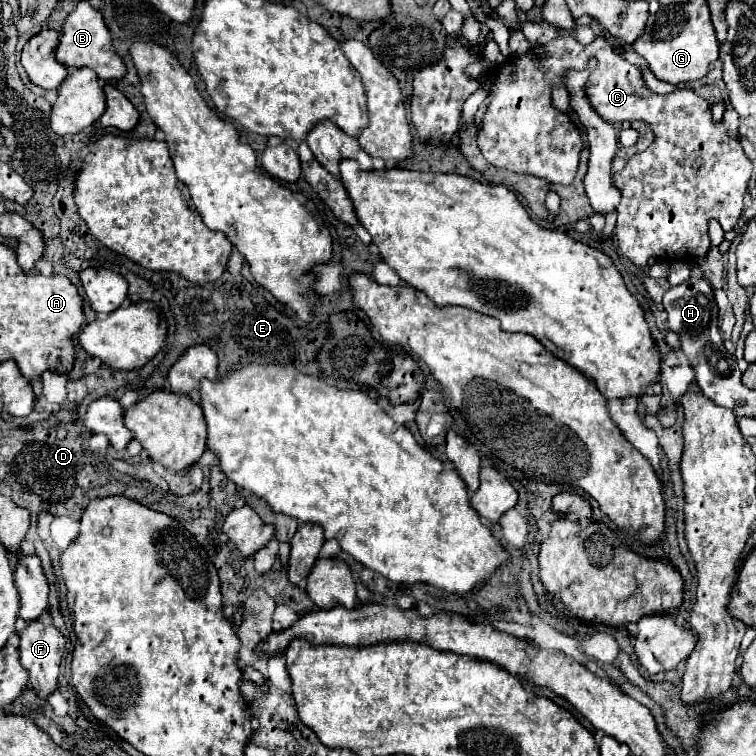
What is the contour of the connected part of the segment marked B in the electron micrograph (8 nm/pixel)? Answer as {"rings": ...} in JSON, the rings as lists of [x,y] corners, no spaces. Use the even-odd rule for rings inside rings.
{"rings":[[[80,1],[76,5],[76,9],[66,17],[62,33],[60,33],[60,43],[54,51],[54,55],[56,55],[56,61],[66,65],[68,69],[72,69],[72,67],[92,67],[94,73],[104,81],[122,79],[124,73],[126,73],[122,59],[116,55],[114,47],[112,47],[112,37],[110,37],[106,25],[104,25],[102,15],[94,7],[90,7],[88,1]]]}

